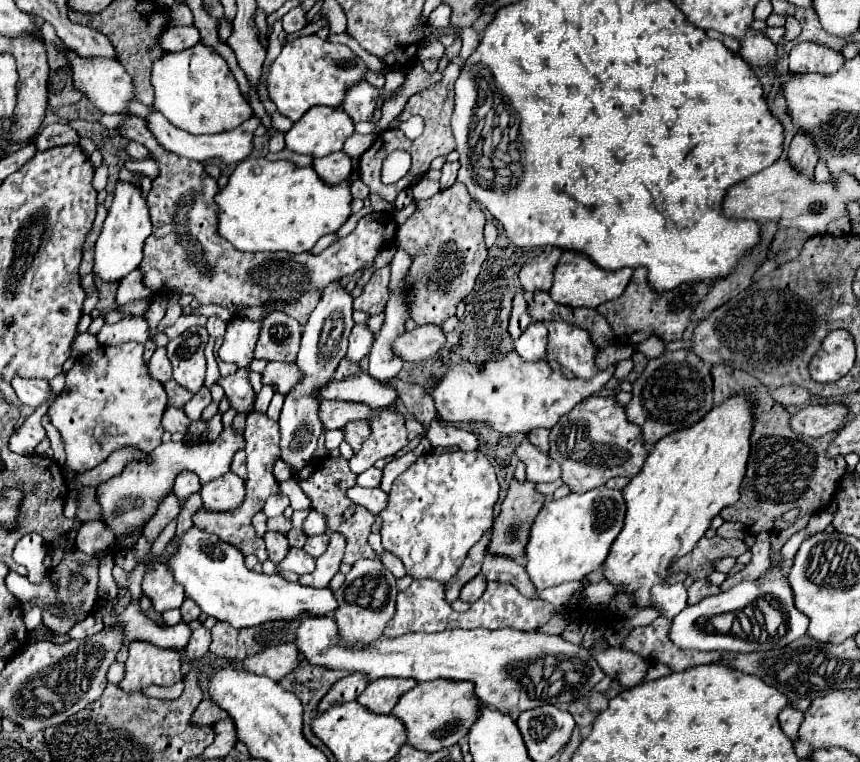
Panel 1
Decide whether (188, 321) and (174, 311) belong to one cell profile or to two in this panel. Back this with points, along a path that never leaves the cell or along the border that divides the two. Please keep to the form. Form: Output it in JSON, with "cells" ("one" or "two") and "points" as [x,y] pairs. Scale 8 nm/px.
{"cells":"two","points":[[164,332],[169,326],[172,326],[183,315]]}

